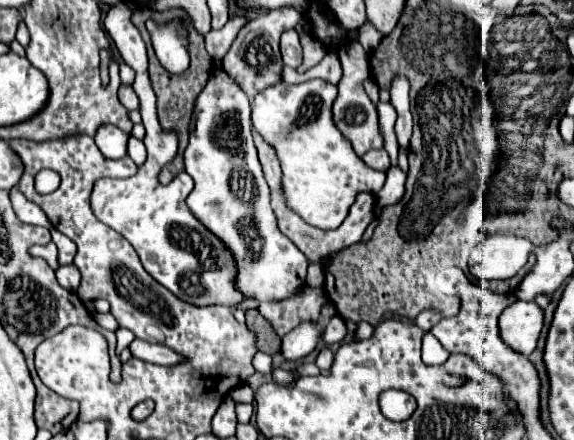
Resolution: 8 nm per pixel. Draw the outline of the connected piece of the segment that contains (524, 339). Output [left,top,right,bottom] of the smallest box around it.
[500,301,544,357]

